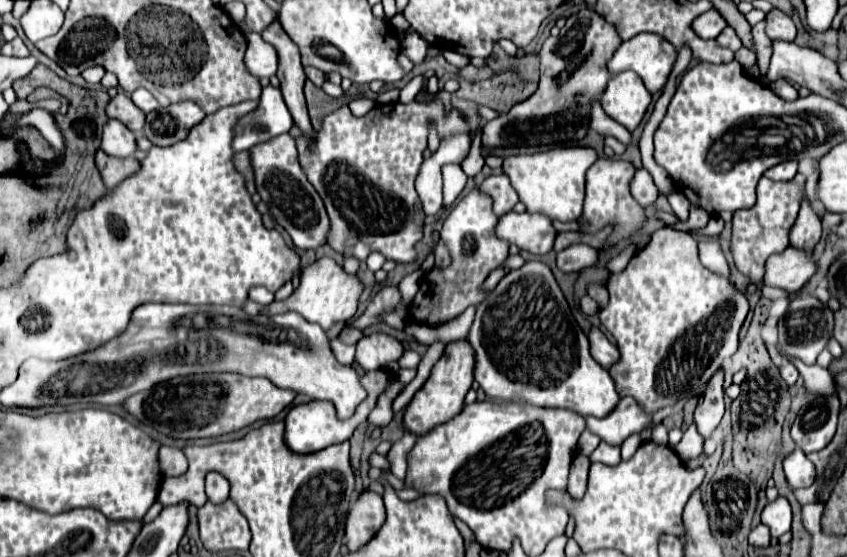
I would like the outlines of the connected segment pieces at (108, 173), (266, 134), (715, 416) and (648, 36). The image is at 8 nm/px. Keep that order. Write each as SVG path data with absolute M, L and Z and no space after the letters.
M99 151L95 159L97 159L97 167L101 171L107 191L113 191L121 181L125 181L127 177L131 177L133 173L137 173L141 169L139 167L141 163L135 157L119 159L119 157L109 157L103 151Z
M267 85L263 87L259 107L237 123L233 149L235 151L251 149L277 135L289 133L291 125L293 125L293 119L281 97L281 91L273 85Z
M719 369L707 389L703 391L699 403L697 403L697 409L695 409L695 425L697 425L697 431L703 435L703 439L709 439L715 429L719 427L721 423L721 417L725 413L725 405L723 405L723 371Z
M641 33L621 43L607 61L607 69L611 75L633 71L643 79L649 93L661 93L667 85L675 57L675 47L669 45L669 41L653 33Z

